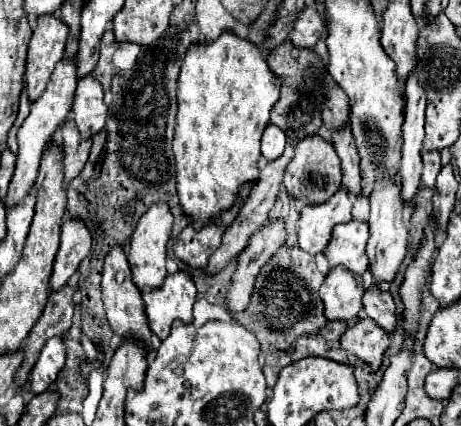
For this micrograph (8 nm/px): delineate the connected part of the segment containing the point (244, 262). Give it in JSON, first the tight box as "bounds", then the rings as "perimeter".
{"bounds":[226,221,286,311],"perimeter":[[[282,221],[266,223],[262,229],[258,229],[250,237],[250,243],[242,251],[238,269],[232,277],[232,287],[226,295],[230,311],[244,311],[244,307],[250,301],[254,279],[256,279],[260,267],[278,251],[280,245],[284,245],[284,239],[286,239],[286,233],[284,233]]]}

